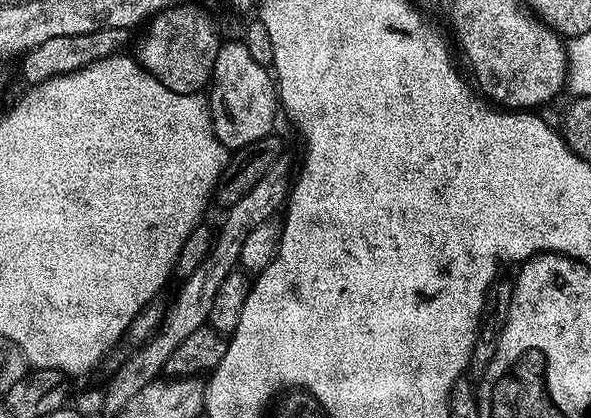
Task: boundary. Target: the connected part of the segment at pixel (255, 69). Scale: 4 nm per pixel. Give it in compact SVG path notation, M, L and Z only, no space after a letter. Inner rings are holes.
M244 40L229 41L220 46L213 68L213 80L207 93L209 111L213 115L213 130L225 148L236 151L270 136L273 120L279 117L279 98L275 77L266 66L251 59Z

